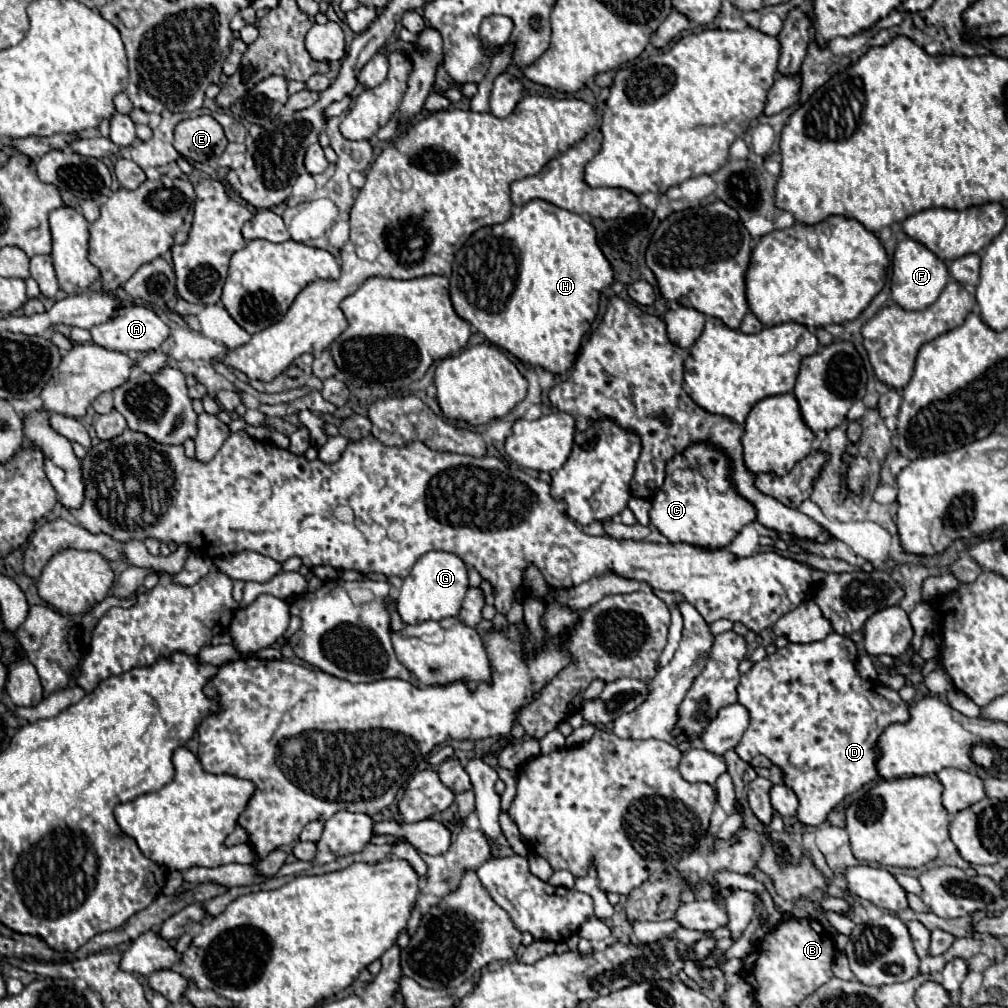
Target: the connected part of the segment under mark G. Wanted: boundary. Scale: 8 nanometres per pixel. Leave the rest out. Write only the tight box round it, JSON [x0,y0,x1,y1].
[397,552,467,624]

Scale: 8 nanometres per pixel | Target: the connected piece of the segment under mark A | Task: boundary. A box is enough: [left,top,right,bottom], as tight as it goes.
[91,304,169,352]

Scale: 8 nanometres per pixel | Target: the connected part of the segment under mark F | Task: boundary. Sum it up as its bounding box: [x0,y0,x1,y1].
[891,238,949,310]

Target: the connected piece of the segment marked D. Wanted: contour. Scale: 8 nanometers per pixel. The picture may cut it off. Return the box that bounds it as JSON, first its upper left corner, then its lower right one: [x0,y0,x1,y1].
[735,632,909,826]

